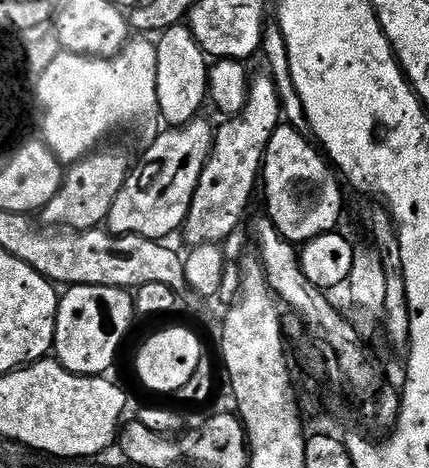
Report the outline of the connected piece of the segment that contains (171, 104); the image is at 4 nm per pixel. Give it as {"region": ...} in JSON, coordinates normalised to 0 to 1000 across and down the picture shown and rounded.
{"region":[[[429,49],[373,71],[366,98],[366,229],[387,267],[420,269],[462,254],[469,229],[487,205],[490,130],[459,96],[445,64]]]}

